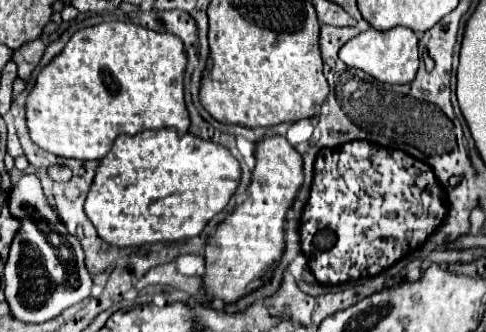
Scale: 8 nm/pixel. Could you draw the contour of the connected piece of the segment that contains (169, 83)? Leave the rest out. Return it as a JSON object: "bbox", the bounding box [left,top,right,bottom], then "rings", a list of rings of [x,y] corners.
{"bbox":[26,22,190,160],"rings":[[[102,22],[92,28],[82,28],[68,40],[66,48],[40,70],[34,88],[26,98],[30,138],[54,156],[102,160],[120,134],[134,136],[154,128],[174,128],[178,134],[186,134],[190,128],[184,102],[186,64],[184,44],[172,34],[148,32],[148,28],[130,22]]]}

